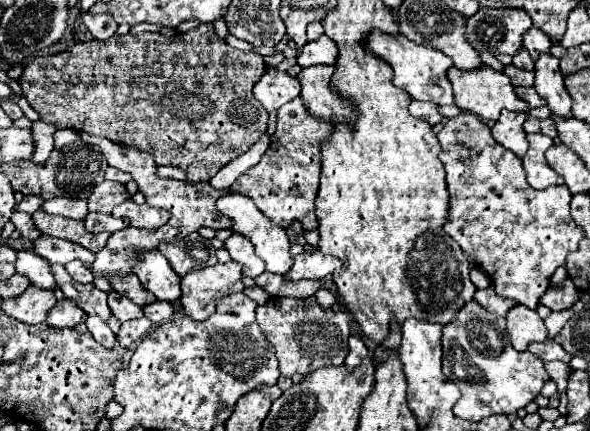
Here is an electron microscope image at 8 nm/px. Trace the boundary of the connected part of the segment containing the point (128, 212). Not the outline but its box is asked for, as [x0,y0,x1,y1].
[112,199,170,231]

